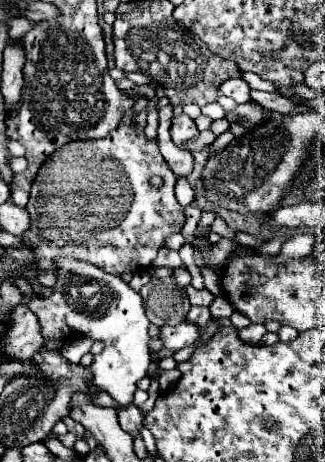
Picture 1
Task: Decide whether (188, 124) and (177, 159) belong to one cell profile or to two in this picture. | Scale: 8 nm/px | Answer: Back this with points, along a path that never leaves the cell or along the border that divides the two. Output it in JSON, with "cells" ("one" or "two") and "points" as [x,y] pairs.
{"cells":"two","points":[[173,116],[171,120],[170,129],[172,141],[180,149],[186,149]]}

